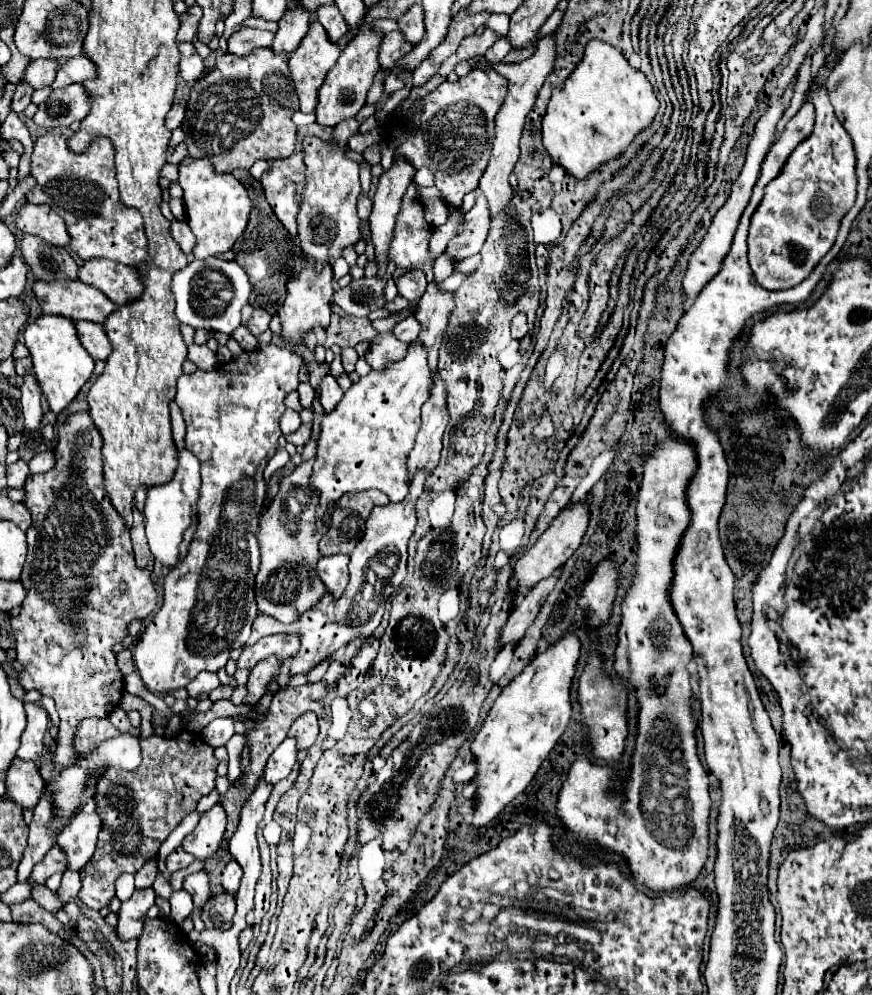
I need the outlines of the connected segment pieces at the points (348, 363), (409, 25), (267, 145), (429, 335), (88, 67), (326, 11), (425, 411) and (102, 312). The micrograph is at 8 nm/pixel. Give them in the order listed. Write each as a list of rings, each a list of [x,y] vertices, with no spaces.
[[[346,348],[346,350],[342,350],[342,366],[344,366],[346,374],[354,372],[356,360],[358,360],[358,352],[356,352],[354,348]]]
[[[414,4],[400,20],[400,30],[404,30],[404,36],[408,36],[408,40],[412,44],[418,44],[424,34],[426,34],[426,26],[424,26],[424,8],[420,4]]]
[[[258,48],[240,58],[224,54],[214,70],[192,86],[182,130],[186,132],[188,156],[212,160],[216,172],[252,168],[256,160],[288,158],[296,150],[296,124],[290,120],[298,110],[298,94],[288,68],[288,54]]]
[[[430,282],[428,290],[420,300],[416,318],[422,324],[418,342],[424,342],[424,346],[428,348],[428,364],[432,364],[432,372],[436,372],[438,350],[444,338],[444,332],[448,330],[452,310],[454,310],[454,292],[444,292],[440,290],[438,282]]]
[[[80,54],[80,56],[74,56],[72,60],[66,60],[60,64],[60,72],[56,76],[56,82],[52,84],[52,88],[66,88],[74,82],[86,82],[86,80],[94,80],[96,78],[96,64]]]
[[[332,4],[332,6],[320,6],[316,10],[316,20],[324,26],[324,30],[328,32],[328,38],[332,42],[338,42],[346,32],[348,32],[348,26],[344,24],[338,8]]]
[[[436,378],[434,388],[430,392],[430,398],[422,406],[422,428],[416,436],[416,444],[412,452],[408,454],[408,472],[412,478],[412,472],[418,468],[434,470],[440,462],[442,452],[442,436],[450,422],[448,406],[446,406],[446,384],[444,380]]]
[[[74,280],[74,282],[36,282],[34,294],[44,314],[66,316],[70,320],[90,320],[104,324],[106,318],[118,308],[100,290]]]

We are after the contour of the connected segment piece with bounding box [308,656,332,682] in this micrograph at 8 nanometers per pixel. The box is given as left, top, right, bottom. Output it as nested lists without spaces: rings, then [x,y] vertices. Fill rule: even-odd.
[[[328,656],[326,660],[322,660],[314,670],[308,672],[308,682],[318,682],[326,674],[326,670],[328,670],[330,664],[332,664],[332,656]]]

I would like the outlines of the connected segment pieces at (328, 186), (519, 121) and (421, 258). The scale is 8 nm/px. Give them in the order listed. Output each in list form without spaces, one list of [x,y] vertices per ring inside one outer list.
[[[350,118],[342,124],[338,124],[334,128],[334,136],[332,140],[336,142],[334,150],[328,148],[328,144],[324,140],[318,140],[318,138],[304,138],[304,162],[308,166],[306,170],[306,186],[304,186],[304,192],[302,192],[302,206],[300,206],[300,212],[298,212],[298,238],[300,238],[300,248],[306,256],[310,256],[314,260],[314,270],[320,272],[324,264],[332,264],[334,260],[338,260],[342,256],[342,250],[348,248],[348,246],[354,246],[358,244],[358,240],[362,238],[360,236],[360,218],[356,214],[356,198],[360,194],[360,180],[358,180],[358,164],[348,160],[342,152],[342,148],[346,146],[346,140],[350,136],[354,136],[358,132],[358,122],[356,118]]]
[[[548,34],[548,36],[540,38],[538,44],[536,44],[536,52],[528,60],[518,62],[518,64],[508,66],[508,64],[502,62],[491,63],[484,57],[475,57],[468,60],[473,69],[492,68],[494,70],[496,68],[498,72],[508,76],[508,94],[506,94],[506,100],[504,100],[504,104],[502,104],[502,108],[498,110],[498,116],[496,116],[496,138],[494,138],[492,158],[490,158],[490,162],[486,166],[486,172],[482,174],[482,180],[480,180],[480,190],[488,198],[490,212],[492,212],[494,218],[498,214],[502,214],[512,202],[514,190],[512,190],[508,178],[514,170],[514,164],[518,162],[518,156],[520,156],[520,146],[518,144],[520,144],[524,120],[526,120],[528,112],[532,110],[532,106],[536,102],[536,96],[538,96],[538,90],[542,88],[544,80],[548,78],[548,74],[552,74],[554,60],[556,60],[556,38],[554,38],[554,34]]]
[[[410,186],[402,198],[402,208],[398,212],[394,240],[390,244],[390,260],[396,268],[416,268],[424,270],[426,278],[434,278],[434,260],[430,256],[430,238],[434,230],[424,220],[424,206],[416,196],[416,188]]]

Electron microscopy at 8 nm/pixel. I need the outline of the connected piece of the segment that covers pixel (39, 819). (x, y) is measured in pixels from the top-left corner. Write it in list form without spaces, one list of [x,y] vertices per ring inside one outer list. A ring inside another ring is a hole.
[[[42,796],[34,808],[34,820],[30,824],[28,848],[24,850],[24,858],[18,866],[18,880],[22,880],[22,882],[32,874],[34,866],[54,846],[54,840],[48,836],[48,816],[52,816],[52,804],[48,804],[48,798]]]

